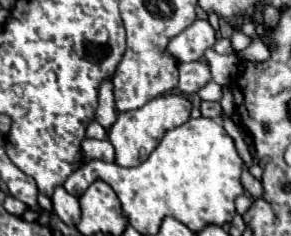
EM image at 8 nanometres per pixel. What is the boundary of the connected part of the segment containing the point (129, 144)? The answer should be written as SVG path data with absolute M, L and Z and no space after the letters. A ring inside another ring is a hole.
M163 94L149 100L143 108L121 112L107 134L109 142L115 146L115 162L119 166L139 166L157 148L161 136L167 130L181 126L189 120L191 108L191 102L183 94Z

